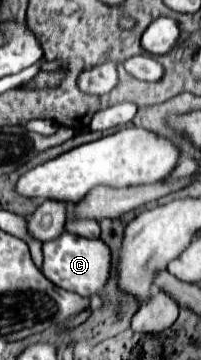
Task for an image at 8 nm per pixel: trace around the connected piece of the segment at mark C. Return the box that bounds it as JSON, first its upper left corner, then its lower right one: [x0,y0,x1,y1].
[43,233,111,297]

